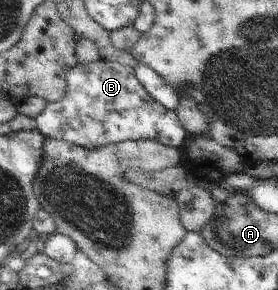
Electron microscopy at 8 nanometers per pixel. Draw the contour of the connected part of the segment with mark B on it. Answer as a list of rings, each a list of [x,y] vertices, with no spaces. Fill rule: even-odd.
[[[105,59],[78,63],[70,68],[65,96],[57,102],[47,103],[35,122],[36,128],[46,137],[63,139],[88,149],[126,140],[152,140],[180,149],[186,142],[186,130],[176,110],[169,110],[157,102],[141,86],[133,68]]]

